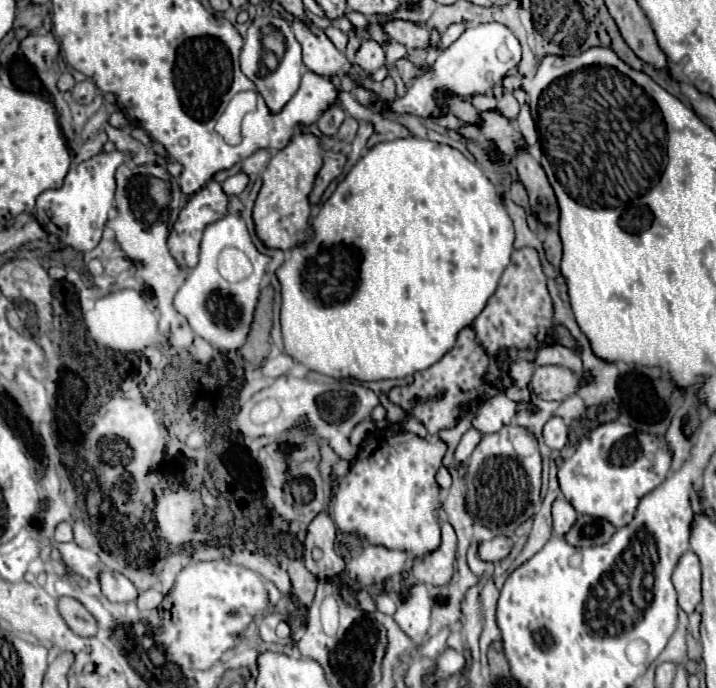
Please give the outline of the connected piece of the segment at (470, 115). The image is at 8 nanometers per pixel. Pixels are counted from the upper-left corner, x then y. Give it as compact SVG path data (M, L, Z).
M448 96L446 98L446 106L464 124L476 124L476 126L480 126L480 112L470 104L470 100L464 100L464 98L458 98L458 96Z

